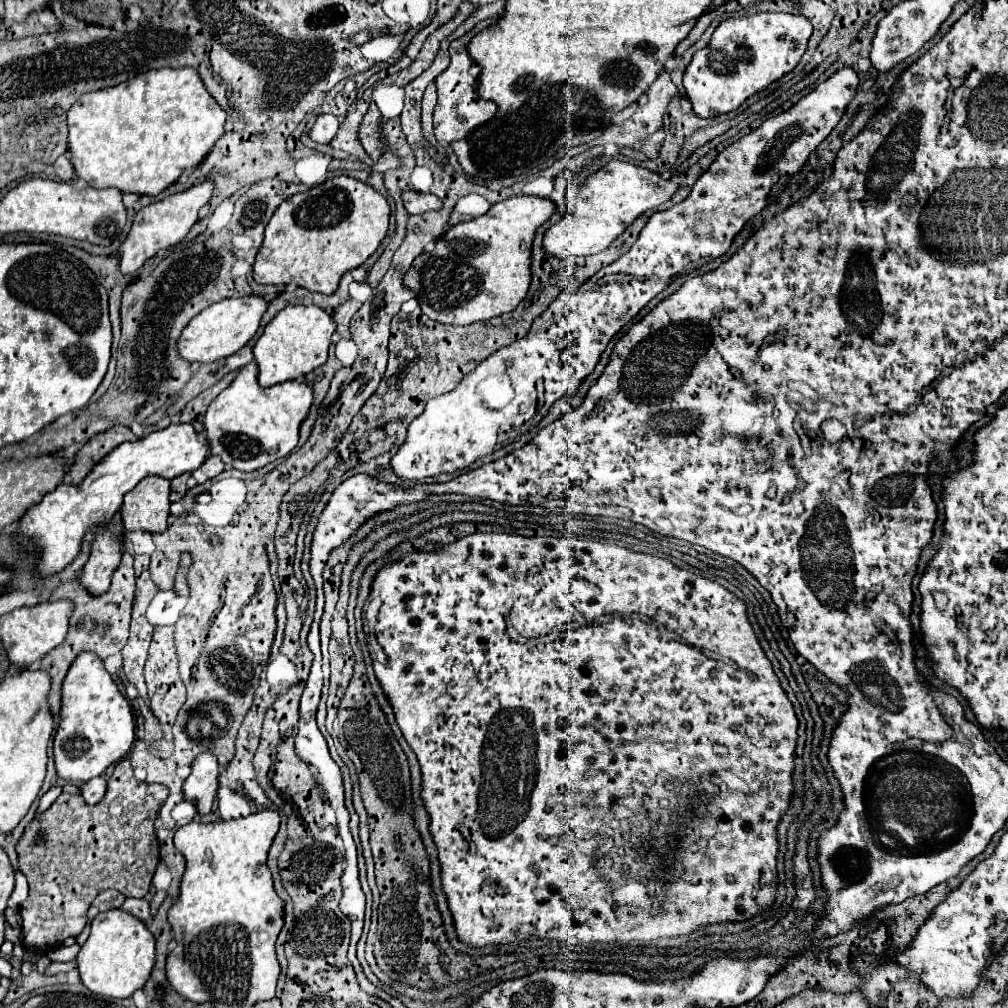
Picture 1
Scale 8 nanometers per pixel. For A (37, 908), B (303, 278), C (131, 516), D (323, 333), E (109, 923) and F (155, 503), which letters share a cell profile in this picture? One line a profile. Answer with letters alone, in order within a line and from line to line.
A
B
C F
D
E

